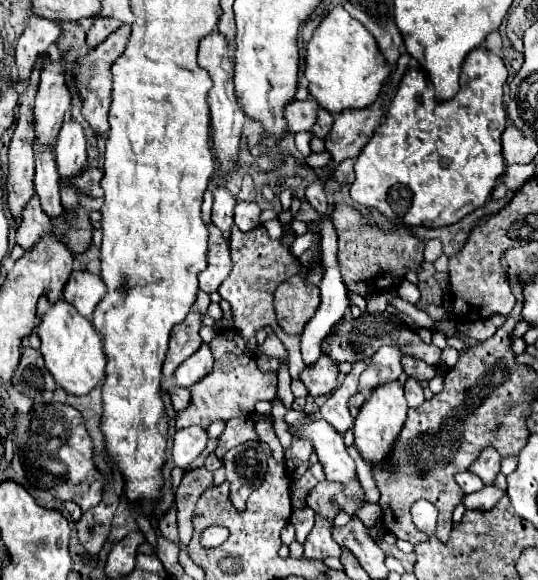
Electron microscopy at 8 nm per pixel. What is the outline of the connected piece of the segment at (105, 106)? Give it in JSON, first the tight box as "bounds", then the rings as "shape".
{"bounds":[72,24,130,134],"shape":[[[122,24],[98,48],[90,50],[78,64],[74,64],[74,70],[72,70],[76,74],[78,94],[84,100],[82,114],[84,114],[84,118],[88,120],[88,124],[98,134],[104,134],[108,130],[108,110],[110,110],[110,92],[112,92],[112,72],[110,72],[110,66],[124,52],[124,48],[128,44],[128,38],[130,38],[130,26],[128,24]]]}

